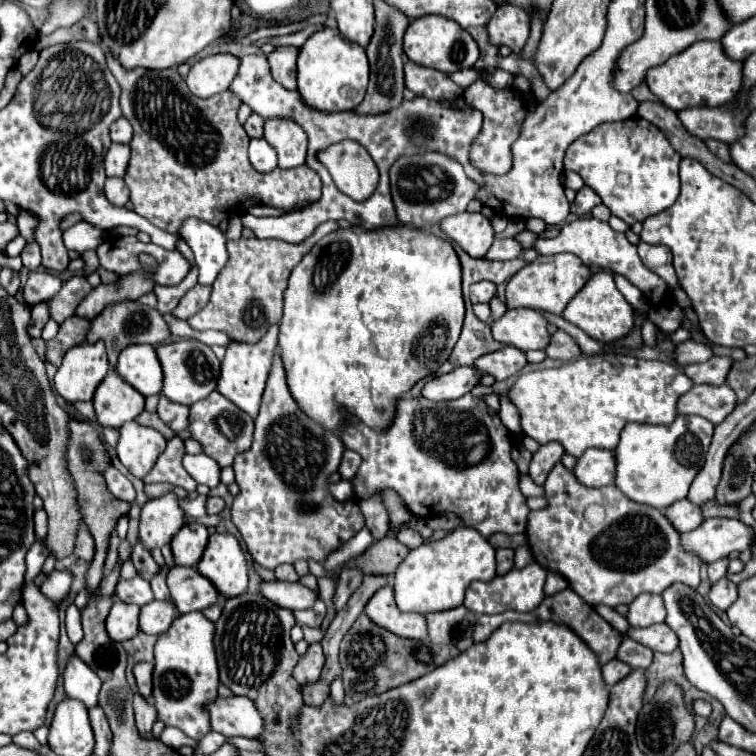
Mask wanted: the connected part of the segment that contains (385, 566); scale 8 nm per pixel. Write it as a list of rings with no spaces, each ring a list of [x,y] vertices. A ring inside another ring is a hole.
[[[384,537],[382,541],[376,541],[374,547],[368,547],[364,553],[350,559],[342,567],[360,567],[364,575],[392,577],[406,555],[408,547],[404,547],[396,537]]]

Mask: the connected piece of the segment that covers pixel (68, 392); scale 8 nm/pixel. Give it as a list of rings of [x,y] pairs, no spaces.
[[[82,343],[64,355],[54,377],[54,387],[58,395],[72,405],[78,401],[90,401],[108,371],[110,363],[106,359],[104,343]]]

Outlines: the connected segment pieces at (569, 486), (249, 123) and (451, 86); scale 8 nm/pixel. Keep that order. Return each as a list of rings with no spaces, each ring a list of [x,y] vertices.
[[[556,463],[548,473],[544,483],[544,495],[548,507],[542,511],[530,511],[528,517],[528,543],[534,553],[534,559],[548,571],[556,571],[566,577],[568,585],[592,607],[608,605],[616,607],[620,603],[630,605],[640,593],[656,593],[662,595],[672,583],[684,583],[692,589],[700,583],[700,559],[686,553],[680,547],[680,533],[670,525],[662,511],[640,505],[628,499],[616,485],[592,489],[584,487],[572,471],[568,471],[562,463]]]
[[[252,113],[246,119],[246,123],[244,123],[244,129],[246,129],[248,137],[262,137],[264,135],[264,129],[262,127],[264,127],[264,119],[260,115],[256,115],[256,113]]]
[[[412,61],[404,63],[404,83],[412,93],[428,99],[436,99],[436,101],[456,99],[462,95],[462,89],[454,81],[450,81],[446,73],[420,67]]]

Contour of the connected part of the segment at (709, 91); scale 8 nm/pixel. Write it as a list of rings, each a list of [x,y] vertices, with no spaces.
[[[696,41],[686,51],[670,57],[664,65],[648,71],[646,83],[650,91],[670,109],[686,107],[722,107],[730,103],[742,87],[742,61],[730,61],[720,41]]]

